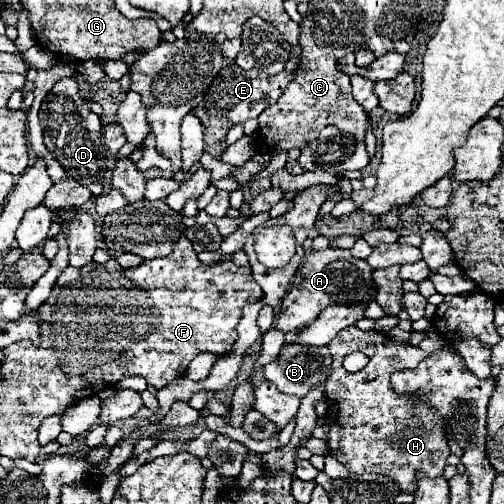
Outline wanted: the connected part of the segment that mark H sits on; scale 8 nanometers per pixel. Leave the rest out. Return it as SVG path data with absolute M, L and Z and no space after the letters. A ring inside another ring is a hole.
M356 326L338 332L328 348L334 358L332 374L326 380L330 454L352 474L374 472L390 476L402 492L416 490L418 474L424 474L426 478L442 476L450 450L444 438L444 428L440 426L440 416L418 400L396 396L388 380L392 372L416 368L420 360L426 358L426 352L408 342L392 342L382 332L364 332ZM350 352L364 352L370 358L360 372L346 372L342 368L342 358Z

